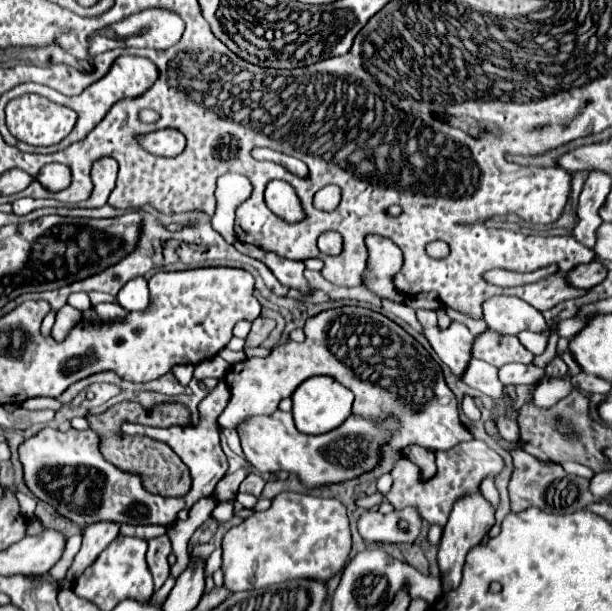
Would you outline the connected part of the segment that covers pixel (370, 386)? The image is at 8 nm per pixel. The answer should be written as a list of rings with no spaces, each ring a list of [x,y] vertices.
[[[360,306],[330,308],[310,316],[304,332],[304,342],[288,340],[284,346],[272,348],[266,358],[248,358],[230,366],[226,384],[232,398],[218,416],[222,428],[238,428],[240,422],[252,416],[274,414],[278,402],[288,398],[300,382],[316,374],[328,374],[352,388],[356,397],[352,413],[368,418],[394,414],[402,420],[402,428],[390,440],[394,450],[402,450],[408,444],[450,450],[460,442],[472,440],[470,430],[458,418],[458,400],[446,386],[442,368],[422,344],[384,314]]]

